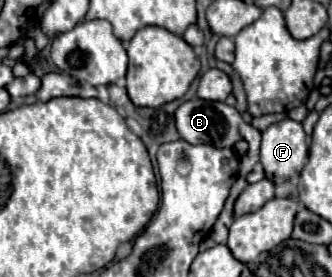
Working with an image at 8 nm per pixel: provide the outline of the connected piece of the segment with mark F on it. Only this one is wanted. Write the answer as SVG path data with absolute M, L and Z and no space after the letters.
M284 119L280 123L270 125L262 133L260 163L266 171L266 177L272 183L276 183L277 197L287 197L290 193L294 197L298 195L297 190L293 192L294 190L289 188L289 183L287 186L284 181L298 177L306 159L308 159L308 147L302 123Z

